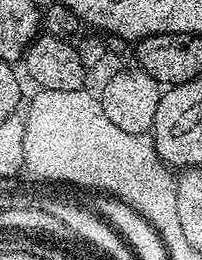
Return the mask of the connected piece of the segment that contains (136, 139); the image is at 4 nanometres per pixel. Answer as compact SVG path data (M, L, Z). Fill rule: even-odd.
M40 90L23 117L27 137L27 159L31 168L56 170L56 182L72 178L70 166L102 166L106 182L120 182L116 199L142 214L164 244L180 244L182 221L178 215L178 186L173 169L158 154L151 135L128 134L114 126L100 105L95 91Z

